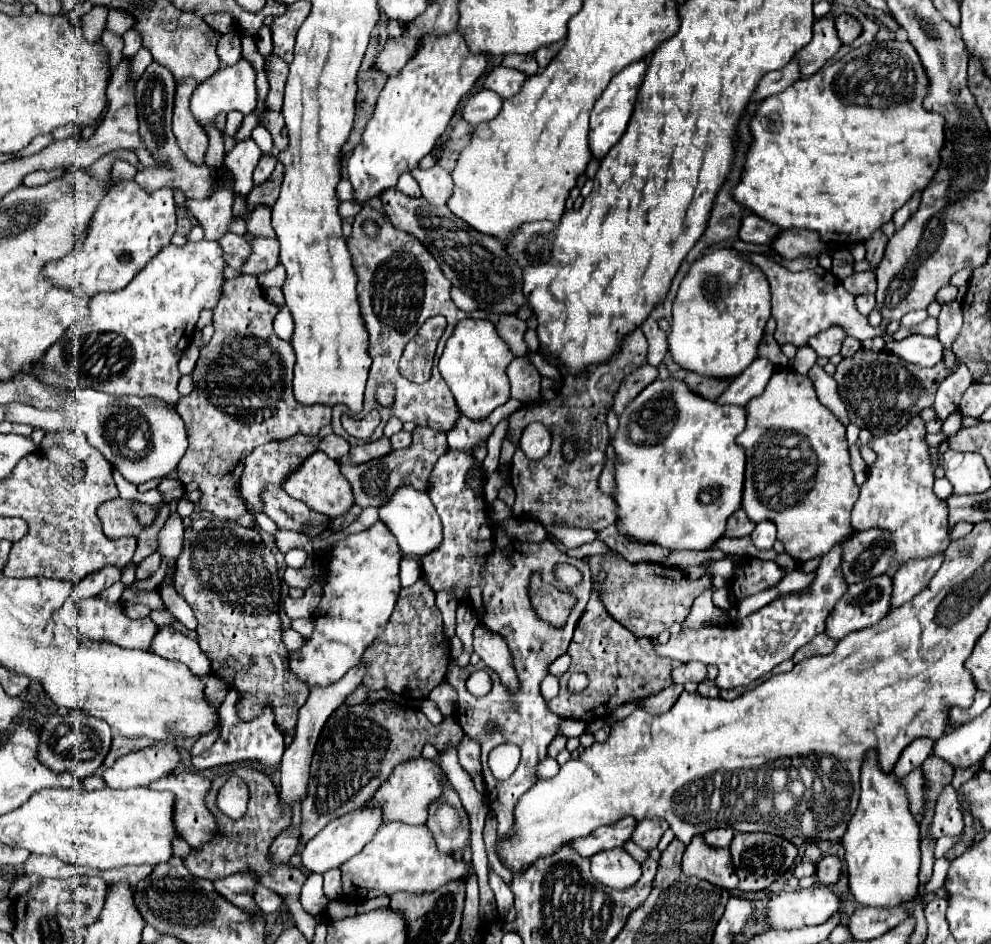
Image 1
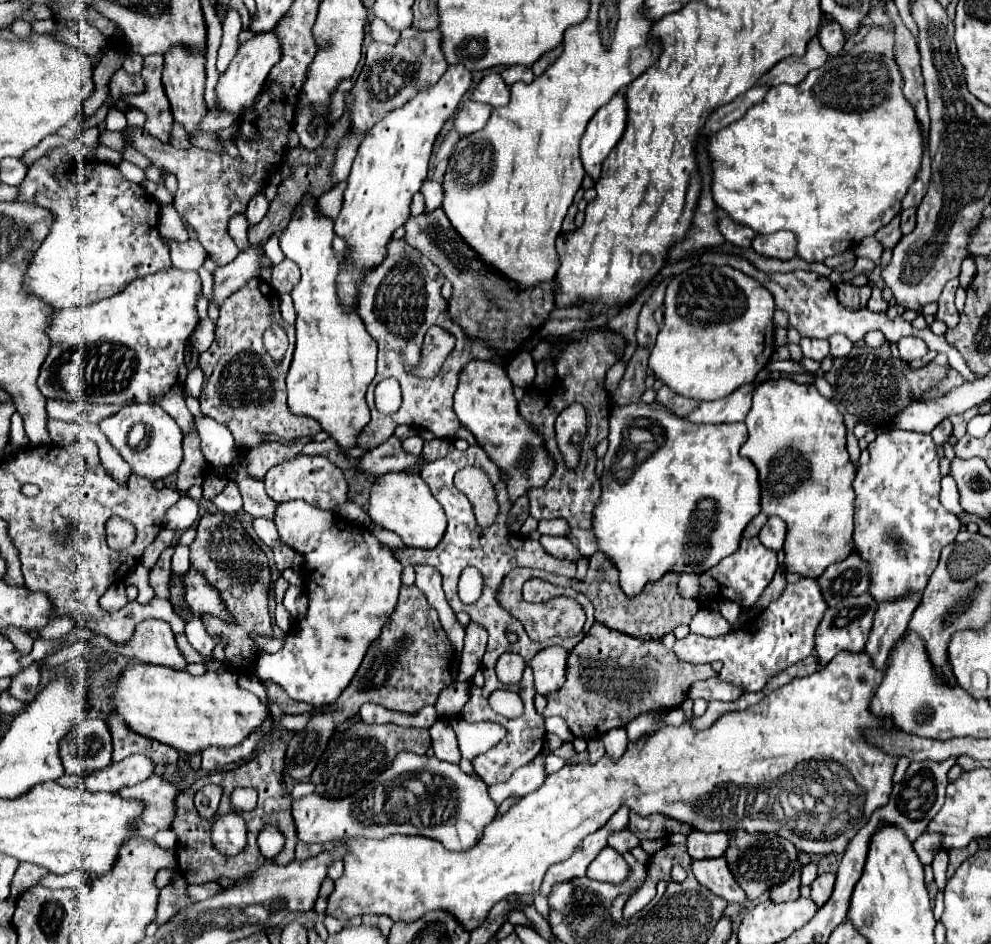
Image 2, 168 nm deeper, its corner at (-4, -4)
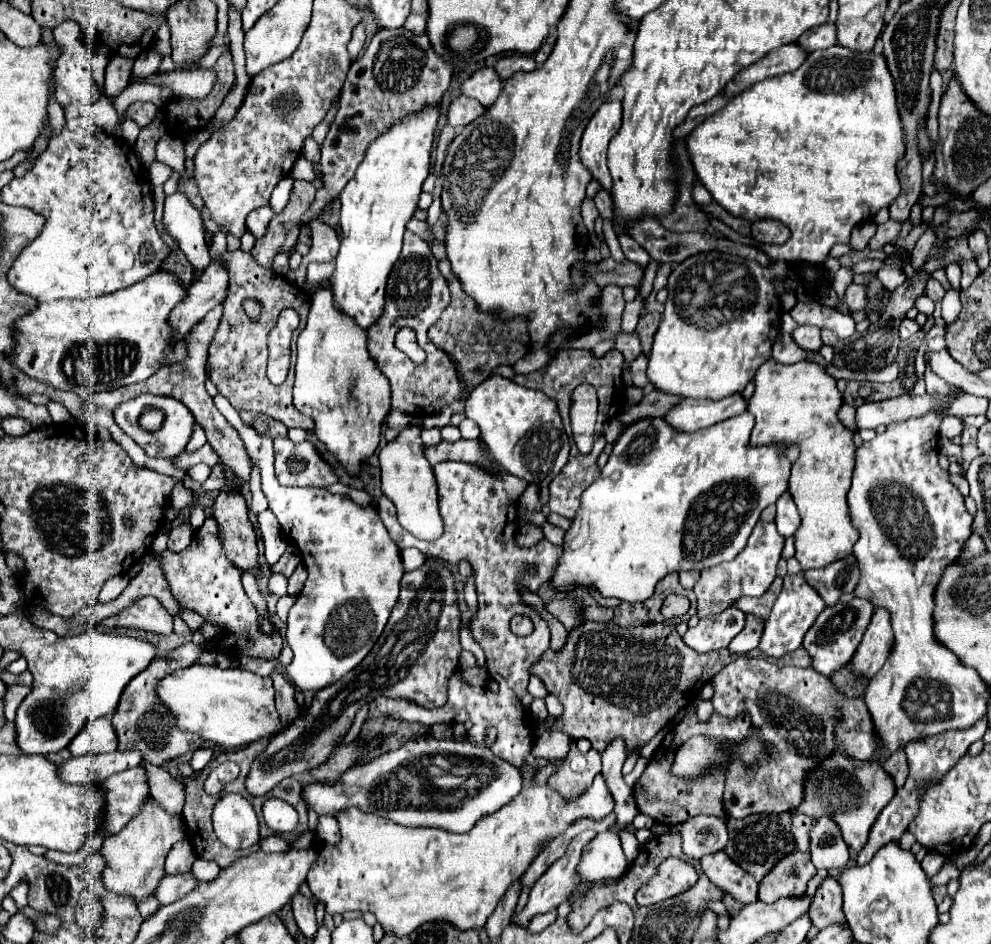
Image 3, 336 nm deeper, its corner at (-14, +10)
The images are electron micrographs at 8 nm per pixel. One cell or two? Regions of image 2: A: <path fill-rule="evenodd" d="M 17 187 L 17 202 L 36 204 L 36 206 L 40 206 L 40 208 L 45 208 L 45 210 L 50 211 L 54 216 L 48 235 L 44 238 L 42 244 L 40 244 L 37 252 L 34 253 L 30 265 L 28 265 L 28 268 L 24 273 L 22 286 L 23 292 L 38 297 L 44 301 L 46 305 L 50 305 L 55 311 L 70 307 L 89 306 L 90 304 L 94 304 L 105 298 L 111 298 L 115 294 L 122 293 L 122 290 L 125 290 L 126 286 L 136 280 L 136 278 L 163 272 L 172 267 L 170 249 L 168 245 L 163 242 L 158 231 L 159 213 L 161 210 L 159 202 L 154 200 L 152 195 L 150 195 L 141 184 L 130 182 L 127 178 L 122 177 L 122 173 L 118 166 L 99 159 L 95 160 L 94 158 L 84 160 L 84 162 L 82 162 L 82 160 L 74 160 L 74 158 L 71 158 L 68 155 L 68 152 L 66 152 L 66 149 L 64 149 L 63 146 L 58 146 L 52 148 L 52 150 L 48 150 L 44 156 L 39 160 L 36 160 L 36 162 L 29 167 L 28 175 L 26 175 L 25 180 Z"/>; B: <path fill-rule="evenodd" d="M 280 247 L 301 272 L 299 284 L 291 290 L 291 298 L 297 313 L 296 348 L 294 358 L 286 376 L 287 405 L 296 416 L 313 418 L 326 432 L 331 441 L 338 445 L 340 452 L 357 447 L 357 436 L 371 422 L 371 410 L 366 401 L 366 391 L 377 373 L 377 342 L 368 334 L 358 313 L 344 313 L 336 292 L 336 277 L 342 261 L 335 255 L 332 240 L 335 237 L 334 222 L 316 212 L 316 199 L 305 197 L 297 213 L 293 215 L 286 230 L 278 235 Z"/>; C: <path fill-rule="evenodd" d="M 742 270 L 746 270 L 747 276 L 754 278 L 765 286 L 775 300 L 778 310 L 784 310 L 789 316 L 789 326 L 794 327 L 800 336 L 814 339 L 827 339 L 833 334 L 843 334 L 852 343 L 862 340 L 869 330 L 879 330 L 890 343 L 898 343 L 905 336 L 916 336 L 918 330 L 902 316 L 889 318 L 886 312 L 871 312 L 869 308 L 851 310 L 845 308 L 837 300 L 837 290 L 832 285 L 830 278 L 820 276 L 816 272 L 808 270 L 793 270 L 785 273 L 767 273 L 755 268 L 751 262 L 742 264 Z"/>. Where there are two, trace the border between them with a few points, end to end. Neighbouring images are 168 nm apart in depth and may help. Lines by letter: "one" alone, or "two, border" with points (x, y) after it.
A: one
B: one
C: one

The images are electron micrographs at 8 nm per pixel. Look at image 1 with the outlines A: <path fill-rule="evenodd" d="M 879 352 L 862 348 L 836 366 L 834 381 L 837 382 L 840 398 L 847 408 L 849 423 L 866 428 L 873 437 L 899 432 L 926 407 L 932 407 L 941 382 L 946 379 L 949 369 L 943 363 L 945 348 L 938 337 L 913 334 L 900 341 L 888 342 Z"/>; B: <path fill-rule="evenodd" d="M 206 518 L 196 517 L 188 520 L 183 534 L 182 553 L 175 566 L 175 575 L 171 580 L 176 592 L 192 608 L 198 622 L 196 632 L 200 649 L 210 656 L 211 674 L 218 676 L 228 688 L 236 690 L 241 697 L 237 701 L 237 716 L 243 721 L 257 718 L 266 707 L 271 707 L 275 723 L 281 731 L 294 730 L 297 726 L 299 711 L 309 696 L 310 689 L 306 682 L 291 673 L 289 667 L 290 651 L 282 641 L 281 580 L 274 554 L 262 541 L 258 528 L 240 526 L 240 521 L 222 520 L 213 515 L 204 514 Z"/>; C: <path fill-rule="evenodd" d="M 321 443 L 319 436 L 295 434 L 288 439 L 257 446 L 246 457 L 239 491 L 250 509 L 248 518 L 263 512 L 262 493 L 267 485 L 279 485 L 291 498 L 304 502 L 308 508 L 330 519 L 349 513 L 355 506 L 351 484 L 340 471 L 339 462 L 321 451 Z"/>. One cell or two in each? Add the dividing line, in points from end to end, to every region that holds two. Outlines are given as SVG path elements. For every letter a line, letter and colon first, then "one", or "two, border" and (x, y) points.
A: two, border (885, 349), (898, 355), (905, 361), (923, 367), (932, 367), (942, 361)
B: one
C: two, border (319, 449), (299, 467), (280, 486)

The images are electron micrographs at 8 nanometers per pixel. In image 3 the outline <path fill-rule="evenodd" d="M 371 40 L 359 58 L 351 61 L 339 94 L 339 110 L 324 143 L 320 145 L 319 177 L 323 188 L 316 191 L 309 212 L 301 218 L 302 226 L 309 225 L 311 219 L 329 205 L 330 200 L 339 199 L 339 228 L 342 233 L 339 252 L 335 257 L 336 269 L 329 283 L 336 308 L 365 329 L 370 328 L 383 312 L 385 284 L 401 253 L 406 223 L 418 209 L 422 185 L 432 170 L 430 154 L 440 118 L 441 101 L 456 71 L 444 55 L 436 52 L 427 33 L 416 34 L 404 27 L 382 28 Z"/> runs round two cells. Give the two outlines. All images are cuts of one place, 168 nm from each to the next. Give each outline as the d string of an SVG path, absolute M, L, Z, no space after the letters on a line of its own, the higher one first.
M404 27L378 29L367 49L363 51L356 61L351 61L351 66L346 75L346 81L342 92L339 94L339 110L335 120L330 125L329 132L321 146L319 160L321 173L319 177L323 182L323 188L316 191L315 200L301 218L301 225L309 225L313 217L329 205L330 200L337 199L345 184L354 177L356 169L364 158L365 149L376 140L377 136L385 132L385 129L396 124L398 119L403 119L407 114L420 111L428 104L441 103L445 92L449 89L450 80L456 71L450 61L440 55L432 46L427 33L416 34Z
M441 103L428 104L420 111L407 114L405 118L398 119L396 124L385 129L385 132L376 137L376 140L365 149L364 158L354 173L354 177L345 184L339 194L341 207L339 208L340 236L339 252L335 257L336 269L329 279L334 304L336 308L356 320L361 328L370 328L383 312L385 304L385 284L391 274L394 263L401 253L406 223L413 217L418 209L418 203L424 184L432 167L431 157L434 135L440 118Z

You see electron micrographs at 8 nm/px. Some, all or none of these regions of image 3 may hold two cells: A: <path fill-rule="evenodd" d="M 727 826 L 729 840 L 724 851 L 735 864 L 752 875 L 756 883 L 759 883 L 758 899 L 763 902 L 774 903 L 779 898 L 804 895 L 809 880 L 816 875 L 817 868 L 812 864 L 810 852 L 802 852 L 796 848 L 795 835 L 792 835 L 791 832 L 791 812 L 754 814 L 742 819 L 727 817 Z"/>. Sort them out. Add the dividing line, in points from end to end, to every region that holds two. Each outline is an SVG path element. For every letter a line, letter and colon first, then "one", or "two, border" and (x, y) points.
A: two, border (796, 850), (786, 855), (758, 882)

